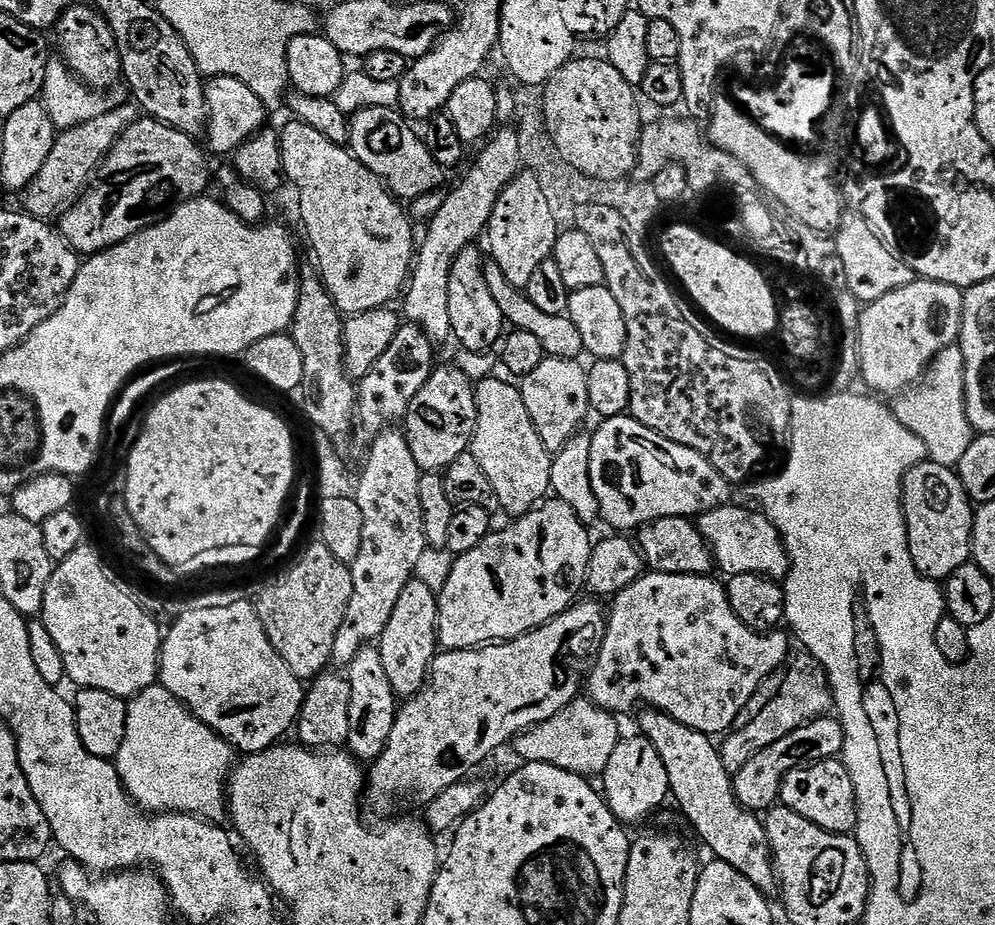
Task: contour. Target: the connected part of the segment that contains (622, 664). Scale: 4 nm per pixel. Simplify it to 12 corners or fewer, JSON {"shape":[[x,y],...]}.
{"shape":[[648,570],[616,593],[586,677],[727,733],[789,659],[711,575]]}

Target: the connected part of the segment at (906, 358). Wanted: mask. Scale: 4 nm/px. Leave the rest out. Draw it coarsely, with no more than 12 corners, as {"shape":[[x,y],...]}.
{"shape":[[918,278],[860,314],[860,376],[899,394],[960,339],[964,292]]}

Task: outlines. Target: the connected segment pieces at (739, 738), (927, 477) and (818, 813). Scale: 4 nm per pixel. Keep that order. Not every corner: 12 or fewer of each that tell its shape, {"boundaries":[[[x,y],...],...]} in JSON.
{"boundaries":[[[800,654],[762,714],[719,745],[735,774],[833,707],[822,662]],[[904,475],[910,558],[947,581],[972,558],[974,505],[959,475]],[[843,759],[787,772],[779,803],[822,830],[856,827]]]}

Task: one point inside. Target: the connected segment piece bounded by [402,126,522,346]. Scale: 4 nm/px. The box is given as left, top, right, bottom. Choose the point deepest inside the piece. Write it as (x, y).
(465, 213)

